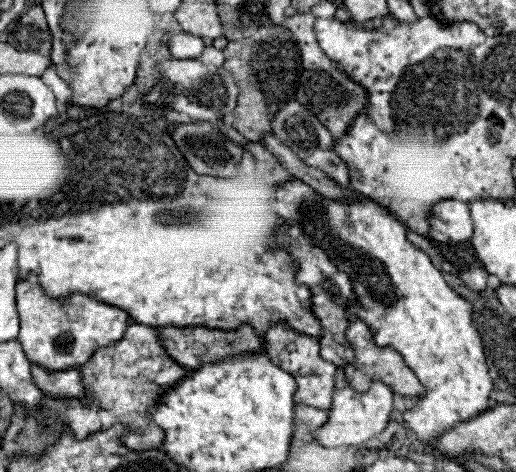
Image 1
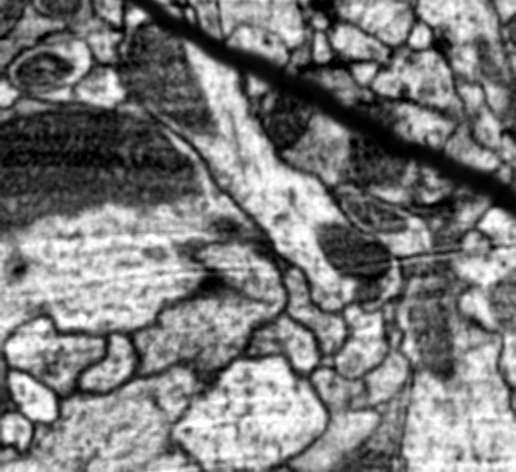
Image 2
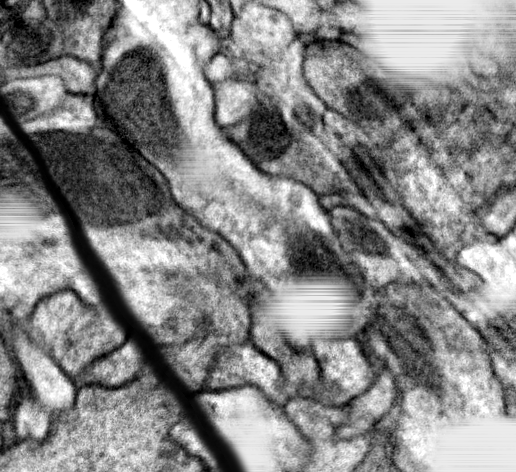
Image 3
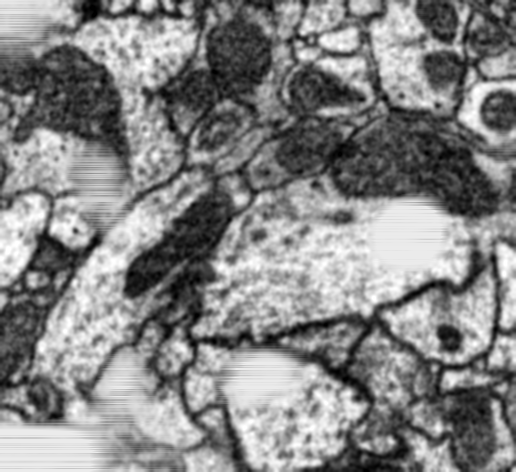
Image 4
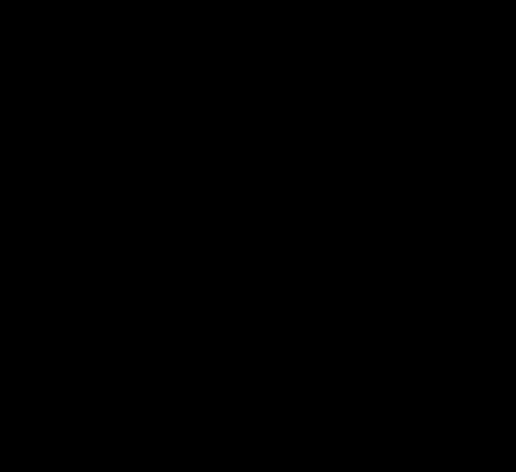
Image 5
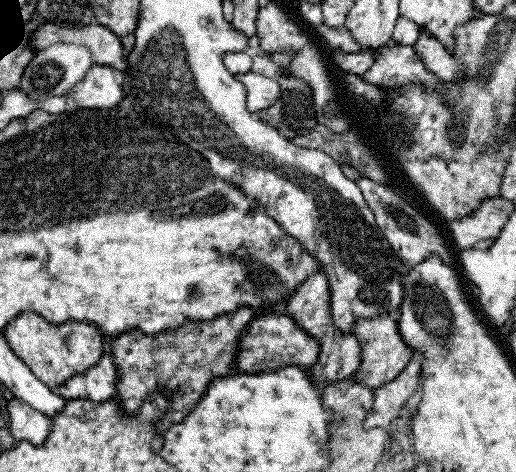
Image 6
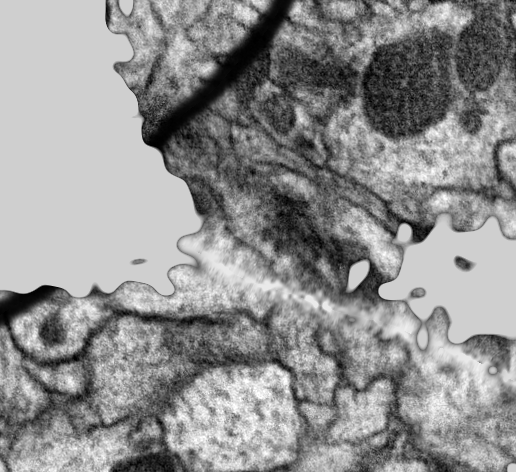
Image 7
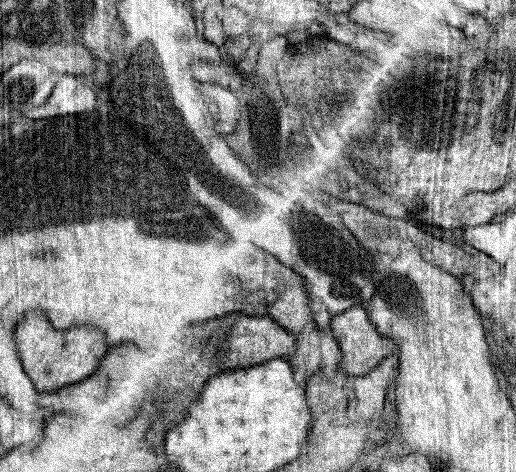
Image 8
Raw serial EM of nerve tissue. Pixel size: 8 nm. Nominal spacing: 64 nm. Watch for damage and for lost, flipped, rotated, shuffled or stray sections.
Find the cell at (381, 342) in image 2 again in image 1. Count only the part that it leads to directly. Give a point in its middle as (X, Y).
(372, 364)

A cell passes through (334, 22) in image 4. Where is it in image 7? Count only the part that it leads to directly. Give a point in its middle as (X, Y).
(222, 34)

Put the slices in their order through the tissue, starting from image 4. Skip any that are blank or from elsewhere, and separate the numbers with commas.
4, 1, 7, 8, 6, 3, 2

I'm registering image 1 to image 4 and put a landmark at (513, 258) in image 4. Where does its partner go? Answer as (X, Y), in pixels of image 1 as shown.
(2, 258)

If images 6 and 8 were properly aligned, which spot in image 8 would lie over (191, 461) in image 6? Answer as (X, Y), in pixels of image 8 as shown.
(192, 462)

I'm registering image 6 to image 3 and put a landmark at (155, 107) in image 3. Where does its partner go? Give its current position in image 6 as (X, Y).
(183, 92)

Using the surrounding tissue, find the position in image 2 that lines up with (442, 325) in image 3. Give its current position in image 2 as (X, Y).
(456, 292)

